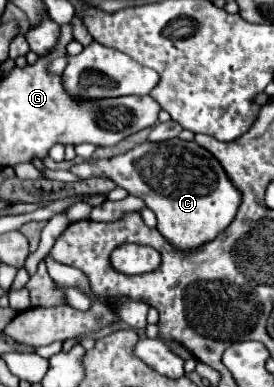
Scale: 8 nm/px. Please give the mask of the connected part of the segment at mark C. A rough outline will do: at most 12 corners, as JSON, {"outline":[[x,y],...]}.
{"outline":[[181,138],[73,164],[143,198],[193,250],[243,198],[213,154]]}

